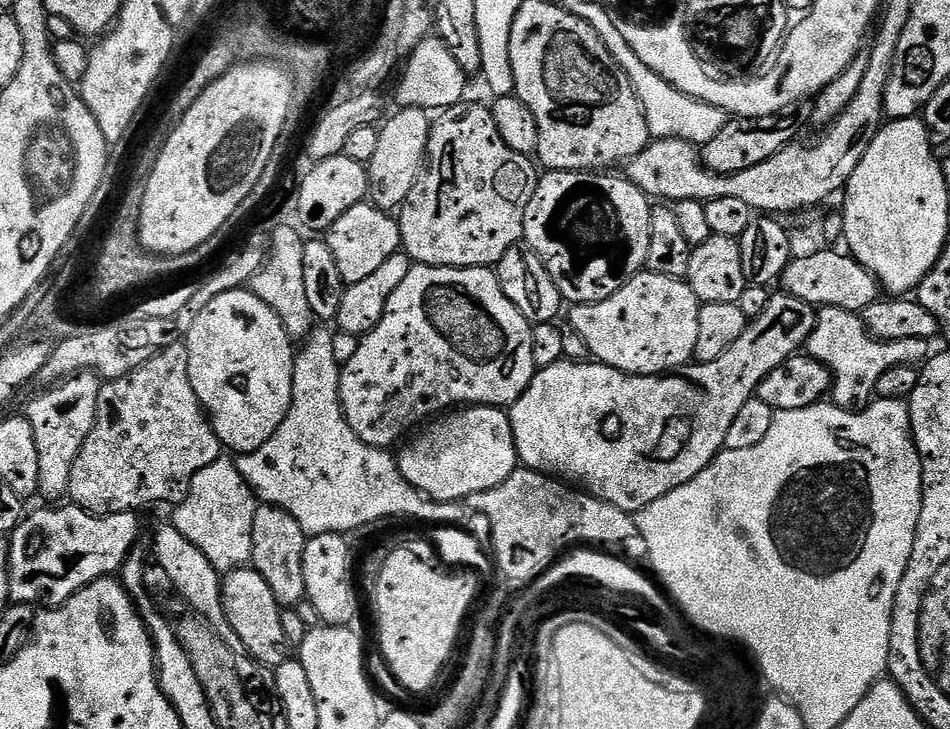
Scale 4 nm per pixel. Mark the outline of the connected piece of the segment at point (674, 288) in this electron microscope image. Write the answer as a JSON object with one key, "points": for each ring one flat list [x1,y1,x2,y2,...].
{"points":[[645,270,638,273,634,278,630,278,630,282,626,282,622,286,622,290,618,290,613,296,606,298,602,302,571,305,572,319,570,319,570,325,581,336,582,340,586,342,591,355,599,363,610,366,611,368,617,368,623,372,629,372,631,376,663,376,683,369,695,357,696,347,698,346,698,314,700,313,700,305,700,299,696,297,694,290,690,290,687,279,666,278,666,274,654,274]]}

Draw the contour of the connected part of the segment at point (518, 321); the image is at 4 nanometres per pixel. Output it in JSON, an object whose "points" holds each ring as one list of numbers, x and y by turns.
{"points":[[416,264,410,270,410,274,406,274,402,286,398,286,398,290,394,290,394,294,390,294,390,302,386,302,382,322,378,322,378,326,374,326,374,330,370,330,360,337,360,345,354,358,350,358,350,362,342,365,340,369,340,401,344,411,344,420,352,427,354,434,358,434,358,438,362,438,362,442,366,442,370,446,388,450,393,447,391,444,399,445,409,435,407,432,415,424,423,425,429,418,435,417,445,410,452,410,457,406,487,406,507,409,515,404,519,396,530,386,537,371,534,362,534,346,532,345,532,325,518,310,518,306,514,306,514,302,510,302,510,298,506,298,500,280,491,267,435,268,429,264]]}

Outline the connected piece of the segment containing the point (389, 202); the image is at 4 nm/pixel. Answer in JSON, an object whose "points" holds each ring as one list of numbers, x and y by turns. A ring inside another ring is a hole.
{"points":[[400,108,389,115,378,128,378,147,374,158,366,165,371,191,376,192,374,203,385,210,399,209,406,202,410,190,426,163,428,135,432,129,429,113,423,108]]}

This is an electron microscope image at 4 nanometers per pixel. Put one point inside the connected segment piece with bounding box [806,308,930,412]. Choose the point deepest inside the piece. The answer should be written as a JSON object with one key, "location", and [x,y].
{"location":[840,340]}

